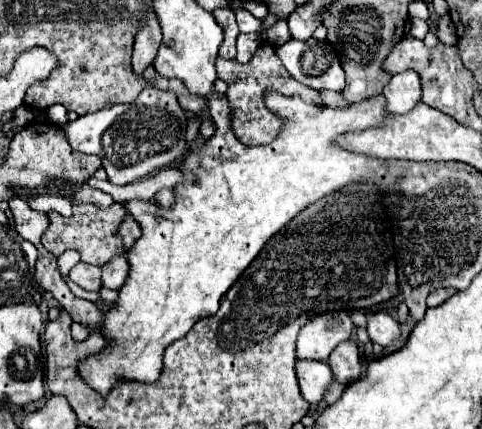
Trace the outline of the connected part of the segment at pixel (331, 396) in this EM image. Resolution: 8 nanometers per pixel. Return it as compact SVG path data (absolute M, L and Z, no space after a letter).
M334 379L324 394L324 401L328 405L334 404L341 397L344 390L345 386Z

